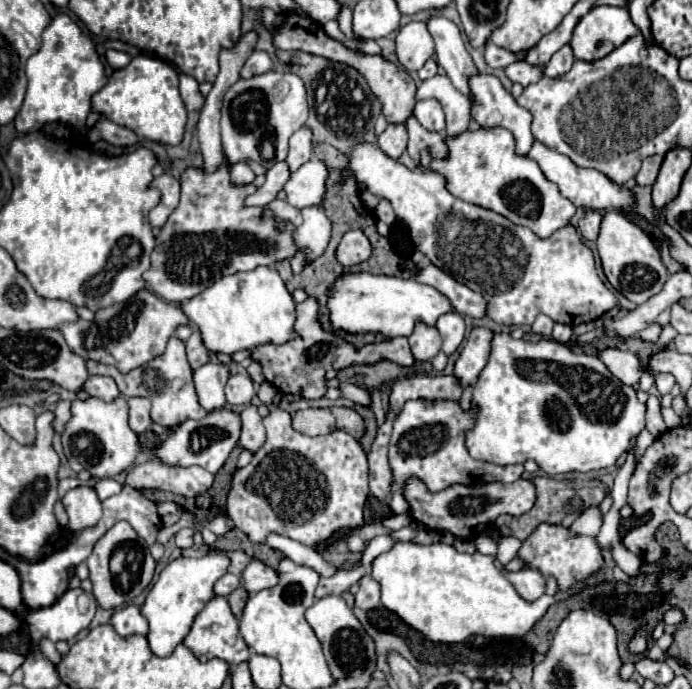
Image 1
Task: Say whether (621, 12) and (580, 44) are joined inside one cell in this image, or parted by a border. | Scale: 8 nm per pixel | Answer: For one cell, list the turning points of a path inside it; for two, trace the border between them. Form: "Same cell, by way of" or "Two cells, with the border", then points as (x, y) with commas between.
Same cell, by way of (604, 28)

